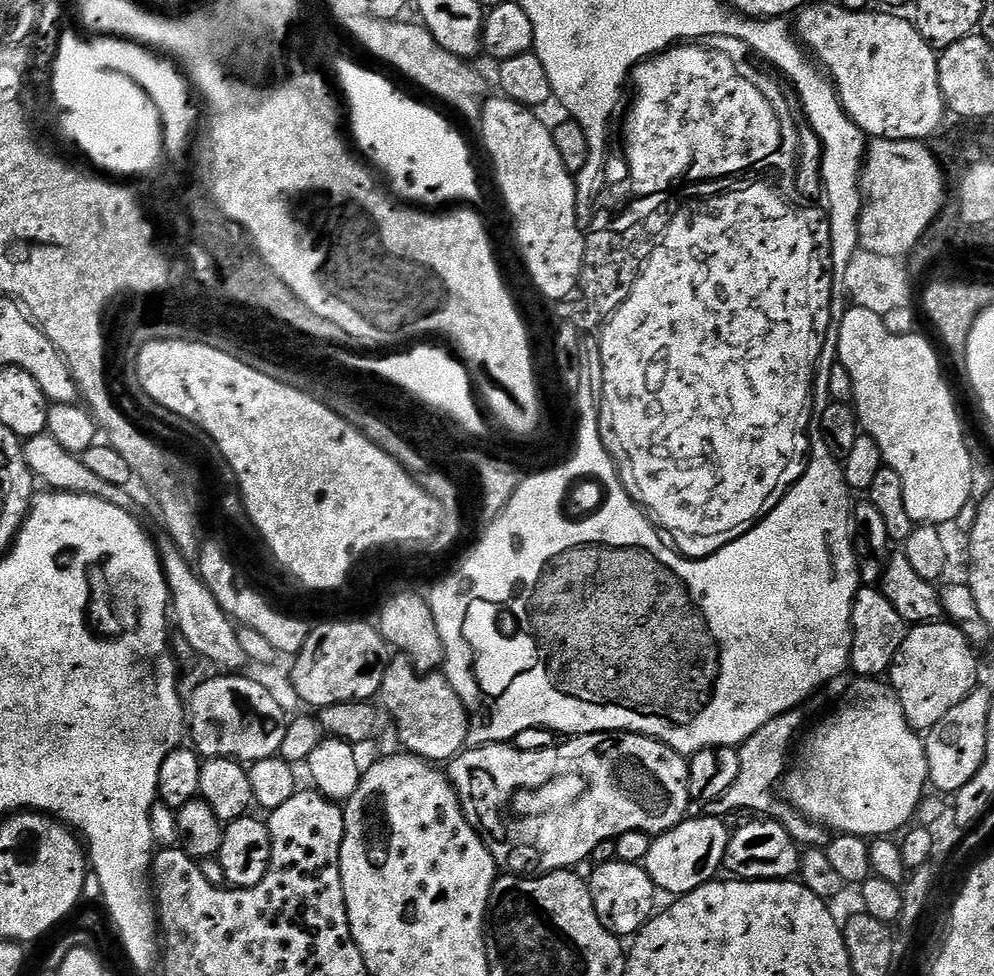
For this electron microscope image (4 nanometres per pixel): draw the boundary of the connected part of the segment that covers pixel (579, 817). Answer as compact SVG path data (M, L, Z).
M589 732L576 734L565 740L568 740L565 744L557 743L553 747L543 748L537 752L523 752L508 742L472 746L461 752L455 760L447 765L446 775L452 781L452 789L456 792L456 797L460 799L460 805L470 826L474 826L474 830L484 840L484 845L490 850L497 865L505 873L543 874L572 870L580 866L576 864L582 863L583 860L587 861L591 857L594 846L598 846L598 842L615 840L616 837L626 834L630 830L649 834L668 832L674 826L681 824L689 815L688 760L662 741L653 740L651 736L639 736L637 732Z

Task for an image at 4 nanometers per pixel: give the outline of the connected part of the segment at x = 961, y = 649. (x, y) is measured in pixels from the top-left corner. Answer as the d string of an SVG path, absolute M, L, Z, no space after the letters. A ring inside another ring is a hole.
M951 622L918 624L907 629L890 669L890 687L896 693L910 727L926 734L938 726L962 698L976 689L976 656L977 649Z

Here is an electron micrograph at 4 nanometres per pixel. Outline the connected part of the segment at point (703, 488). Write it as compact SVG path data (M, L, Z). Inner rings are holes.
M757 184L752 185L746 198L739 192L724 192L720 196L685 201L673 213L671 223L665 227L661 240L641 268L622 306L618 306L599 329L602 412L607 427L608 424L612 427L613 438L620 443L628 459L639 503L665 533L673 534L677 529L696 533L722 532L735 524L744 523L744 520L755 521L758 518L756 509L764 512L777 495L776 487L787 474L788 463L796 452L796 431L799 428L801 431L802 421L810 408L814 365L823 350L826 305L834 285L830 278L830 258L825 252L830 242L829 221L815 210L810 210L808 216L804 216L804 212L788 212L788 203L785 197L774 196L768 187Z

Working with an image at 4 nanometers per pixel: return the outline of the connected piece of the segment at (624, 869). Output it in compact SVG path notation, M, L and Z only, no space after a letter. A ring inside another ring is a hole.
M618 859L595 865L591 870L592 876L587 877L587 882L594 898L594 910L598 910L598 922L602 922L602 926L606 926L606 930L610 930L615 936L635 937L658 908L658 889L650 874L639 864L627 864Z

